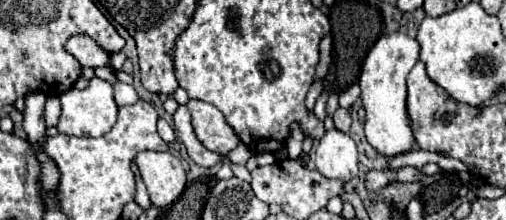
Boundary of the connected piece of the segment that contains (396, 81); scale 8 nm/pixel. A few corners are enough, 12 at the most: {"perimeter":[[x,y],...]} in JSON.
{"perimeter":[[394,31],[376,41],[358,83],[366,139],[406,153],[406,77],[420,43]]}

